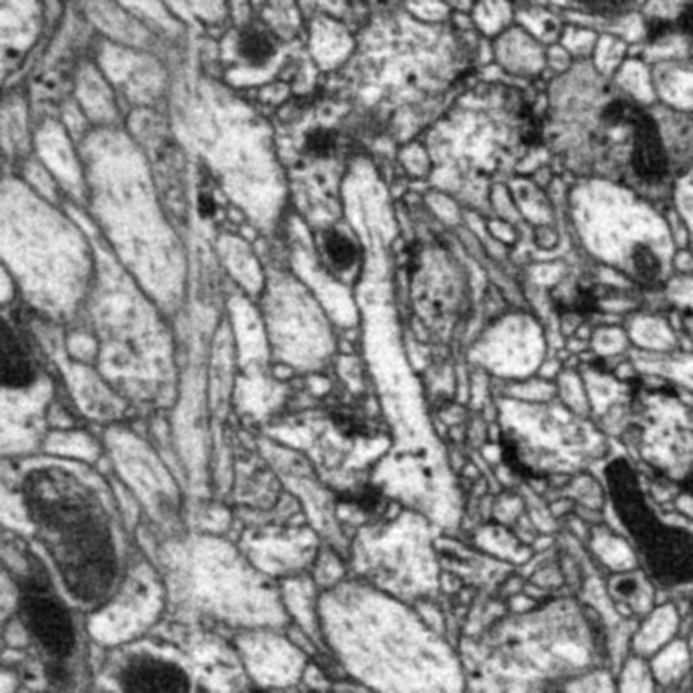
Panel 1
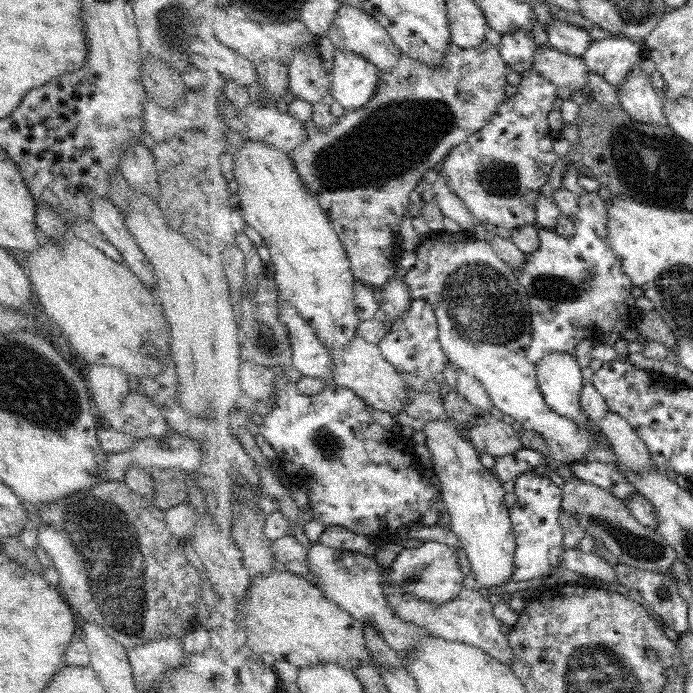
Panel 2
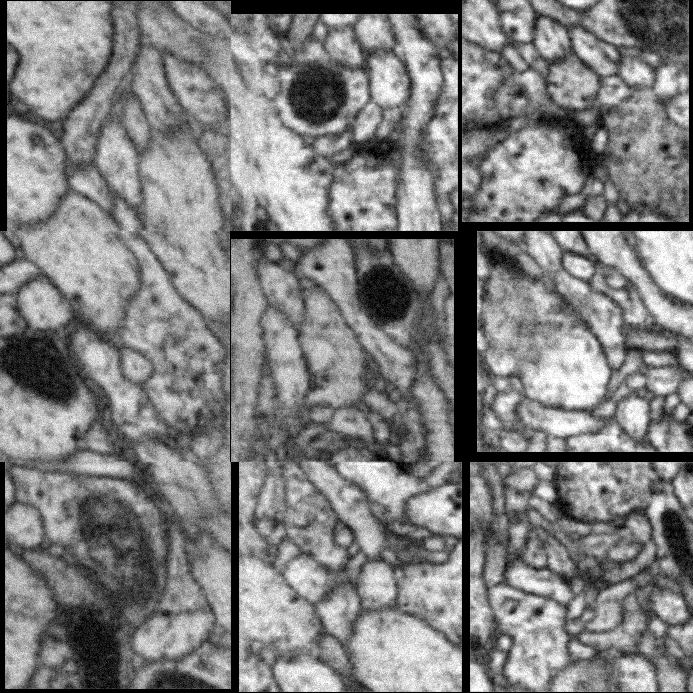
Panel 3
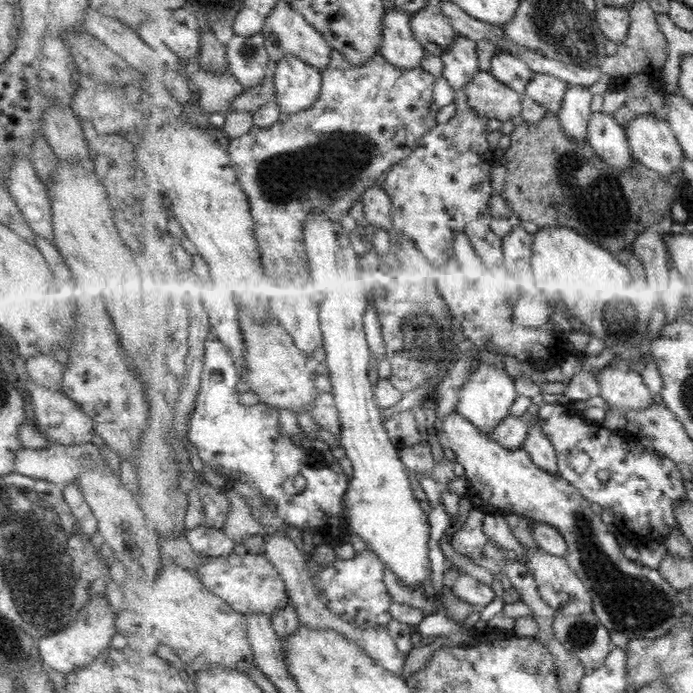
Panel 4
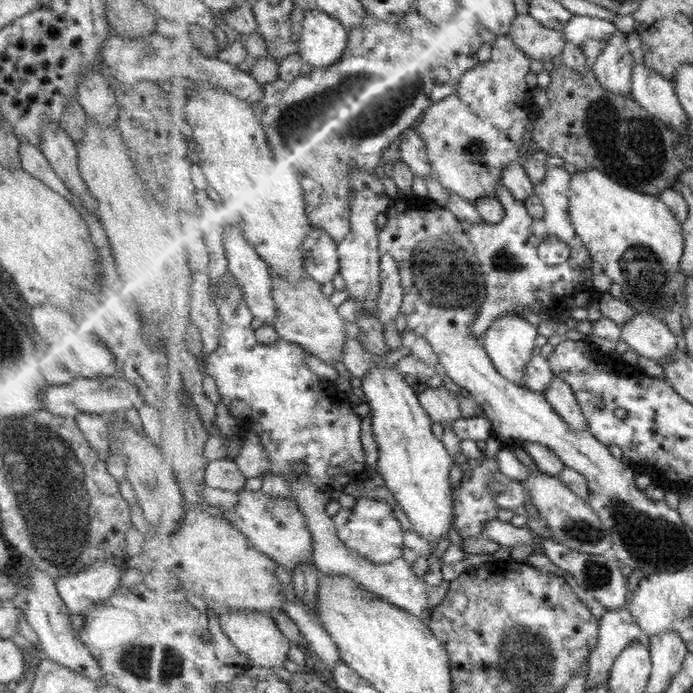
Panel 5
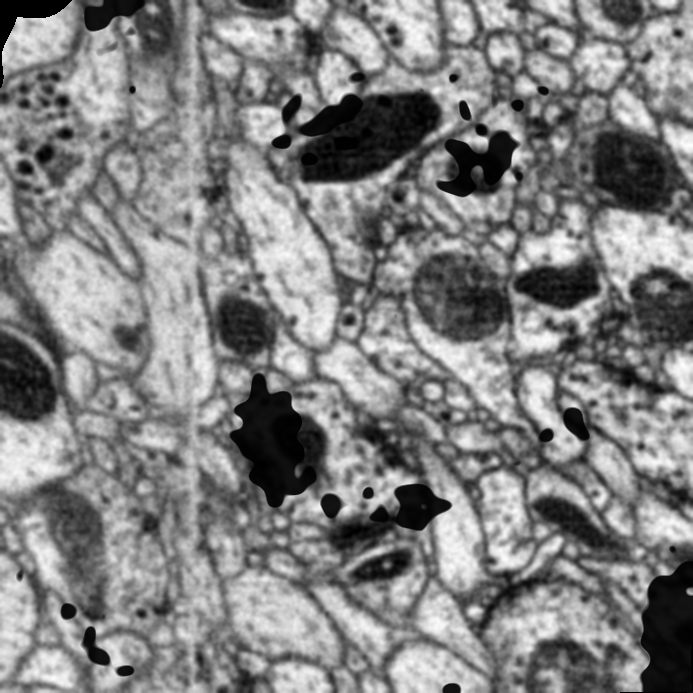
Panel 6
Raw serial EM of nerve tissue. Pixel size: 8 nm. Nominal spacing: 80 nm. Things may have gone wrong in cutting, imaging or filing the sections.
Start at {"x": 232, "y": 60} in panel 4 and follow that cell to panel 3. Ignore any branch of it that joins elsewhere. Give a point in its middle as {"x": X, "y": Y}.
{"x": 342, "y": 44}

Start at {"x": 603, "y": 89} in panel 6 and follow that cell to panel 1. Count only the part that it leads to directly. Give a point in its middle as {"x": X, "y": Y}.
{"x": 581, "y": 42}

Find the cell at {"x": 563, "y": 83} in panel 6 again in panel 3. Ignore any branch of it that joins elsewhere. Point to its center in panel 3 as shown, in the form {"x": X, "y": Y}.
{"x": 572, "y": 84}

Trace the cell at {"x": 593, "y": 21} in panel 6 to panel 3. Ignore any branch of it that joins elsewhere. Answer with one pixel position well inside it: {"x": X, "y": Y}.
{"x": 640, "y": 9}

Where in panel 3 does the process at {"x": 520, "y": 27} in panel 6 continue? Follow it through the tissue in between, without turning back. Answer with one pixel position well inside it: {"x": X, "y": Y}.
{"x": 518, "y": 15}

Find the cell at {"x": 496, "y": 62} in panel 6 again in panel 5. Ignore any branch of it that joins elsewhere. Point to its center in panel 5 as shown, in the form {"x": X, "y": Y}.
{"x": 497, "y": 11}

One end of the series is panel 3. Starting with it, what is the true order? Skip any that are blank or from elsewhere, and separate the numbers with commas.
3, 1, 4, 5, 2, 6

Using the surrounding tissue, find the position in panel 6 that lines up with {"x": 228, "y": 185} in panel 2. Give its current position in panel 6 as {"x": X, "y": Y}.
{"x": 207, "y": 172}

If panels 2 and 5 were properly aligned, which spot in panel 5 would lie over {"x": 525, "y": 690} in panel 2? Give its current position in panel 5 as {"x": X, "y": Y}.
{"x": 453, "y": 660}

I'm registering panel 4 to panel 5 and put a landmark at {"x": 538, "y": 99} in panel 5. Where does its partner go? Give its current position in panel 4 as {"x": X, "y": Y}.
{"x": 503, "y": 162}

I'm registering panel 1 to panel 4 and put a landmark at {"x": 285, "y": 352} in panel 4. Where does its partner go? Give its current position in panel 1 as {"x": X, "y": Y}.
{"x": 318, "y": 322}

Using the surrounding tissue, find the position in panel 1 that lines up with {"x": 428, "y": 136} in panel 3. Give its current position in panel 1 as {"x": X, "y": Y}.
{"x": 367, "y": 83}

